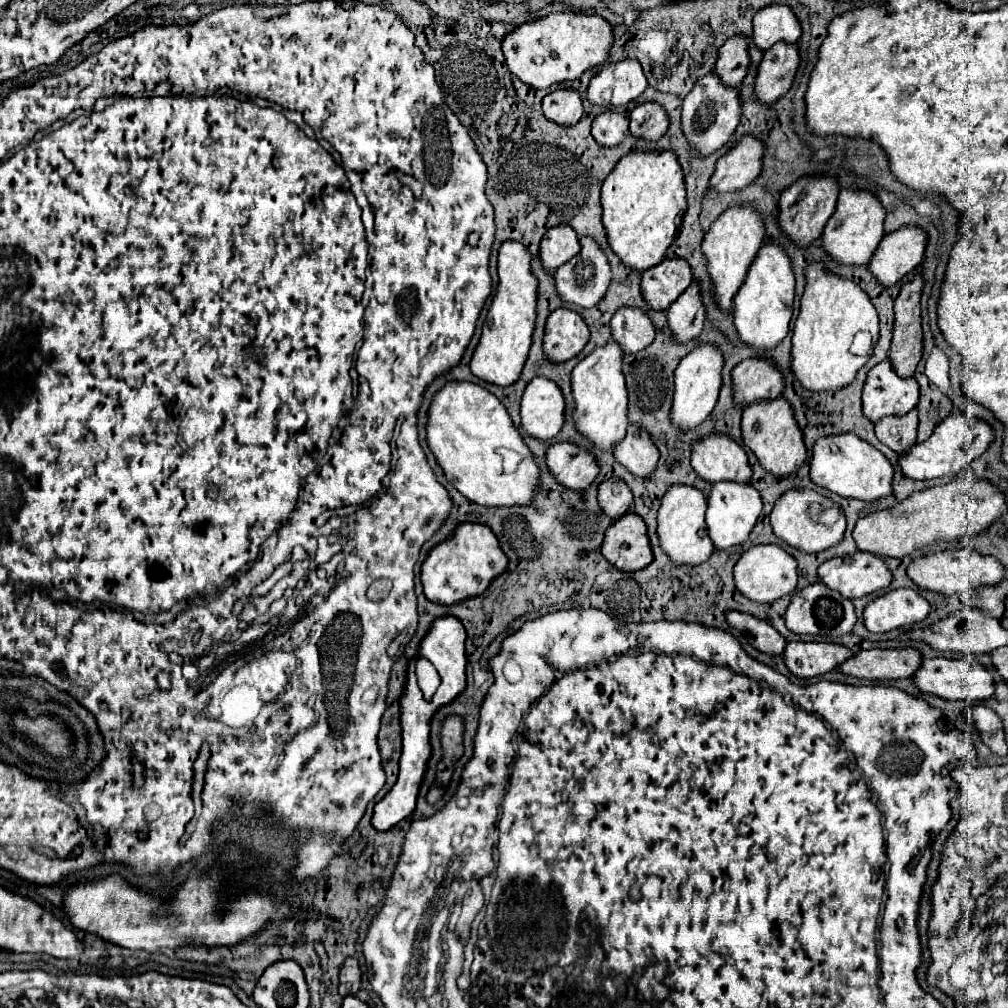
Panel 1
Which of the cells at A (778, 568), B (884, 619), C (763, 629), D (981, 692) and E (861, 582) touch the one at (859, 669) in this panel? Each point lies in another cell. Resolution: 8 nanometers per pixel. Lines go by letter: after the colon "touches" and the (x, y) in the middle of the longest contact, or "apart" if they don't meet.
A: apart
B: apart
C: apart
D: touches (917, 669)
E: apart

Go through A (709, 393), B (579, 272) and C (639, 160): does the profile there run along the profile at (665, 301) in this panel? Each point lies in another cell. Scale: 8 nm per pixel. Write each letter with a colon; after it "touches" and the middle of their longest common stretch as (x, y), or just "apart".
A: apart
B: apart
C: touches (653, 265)

